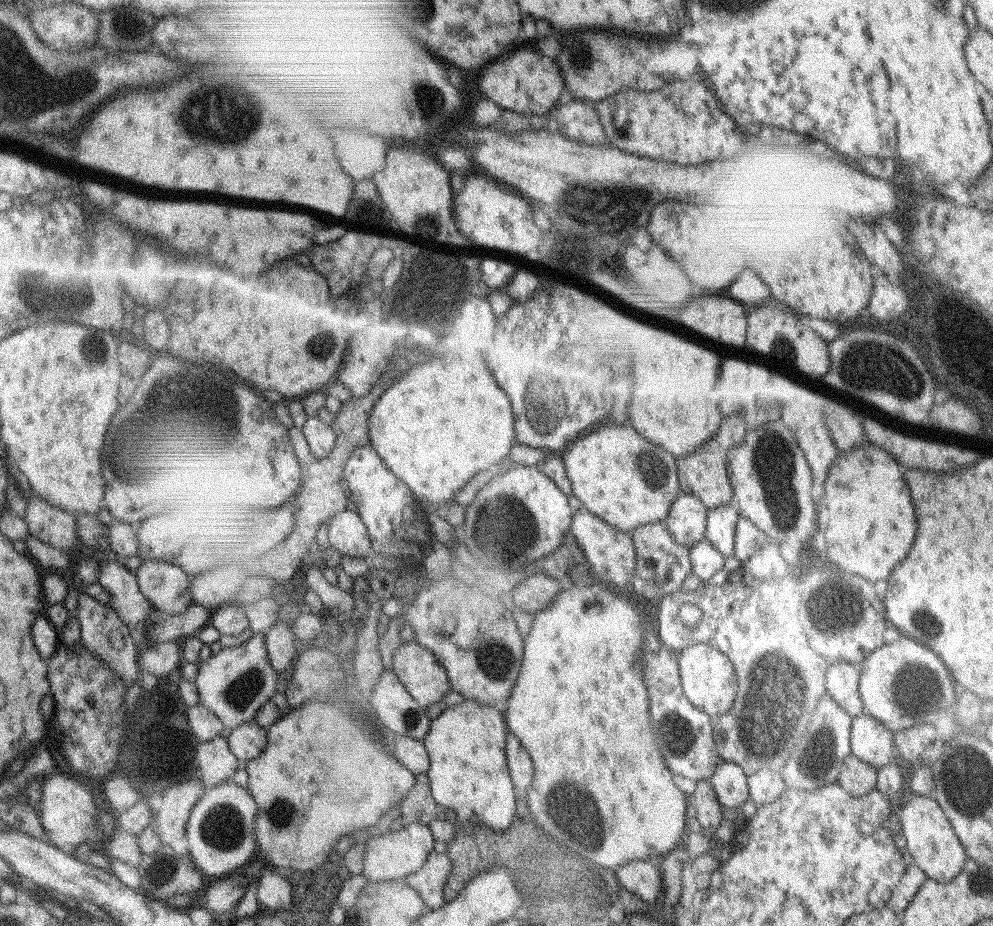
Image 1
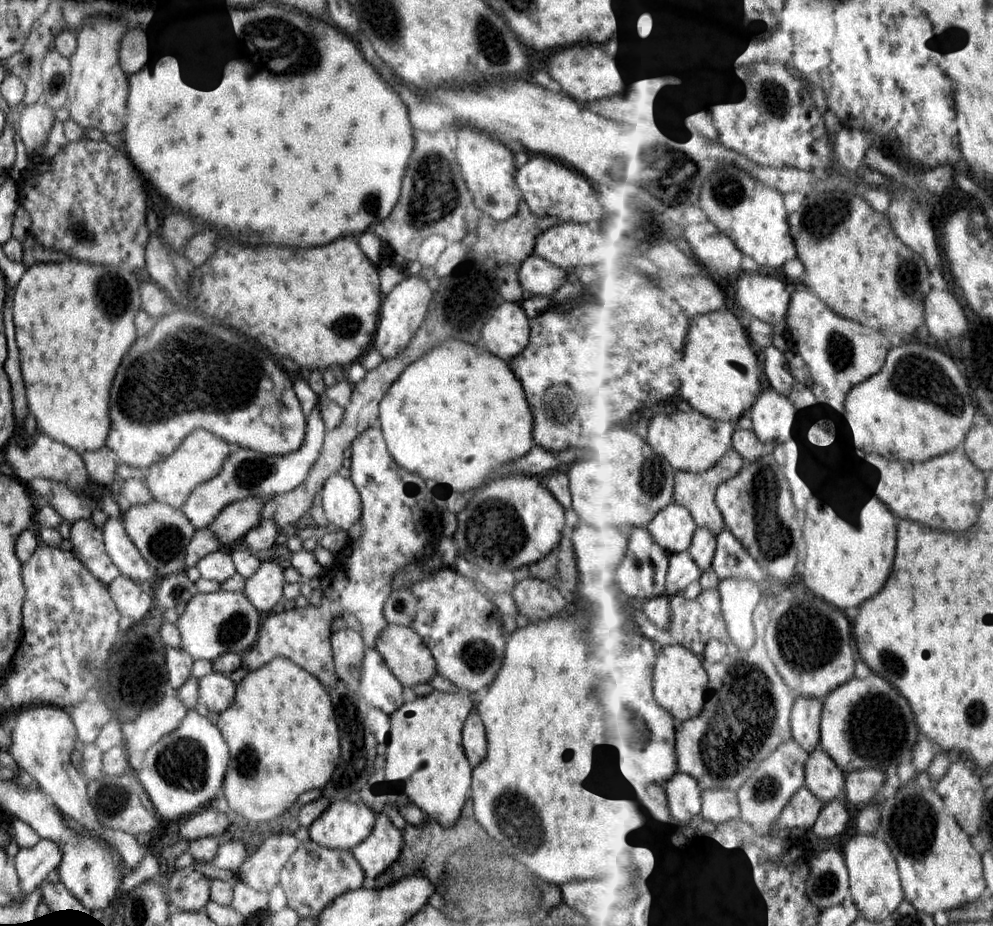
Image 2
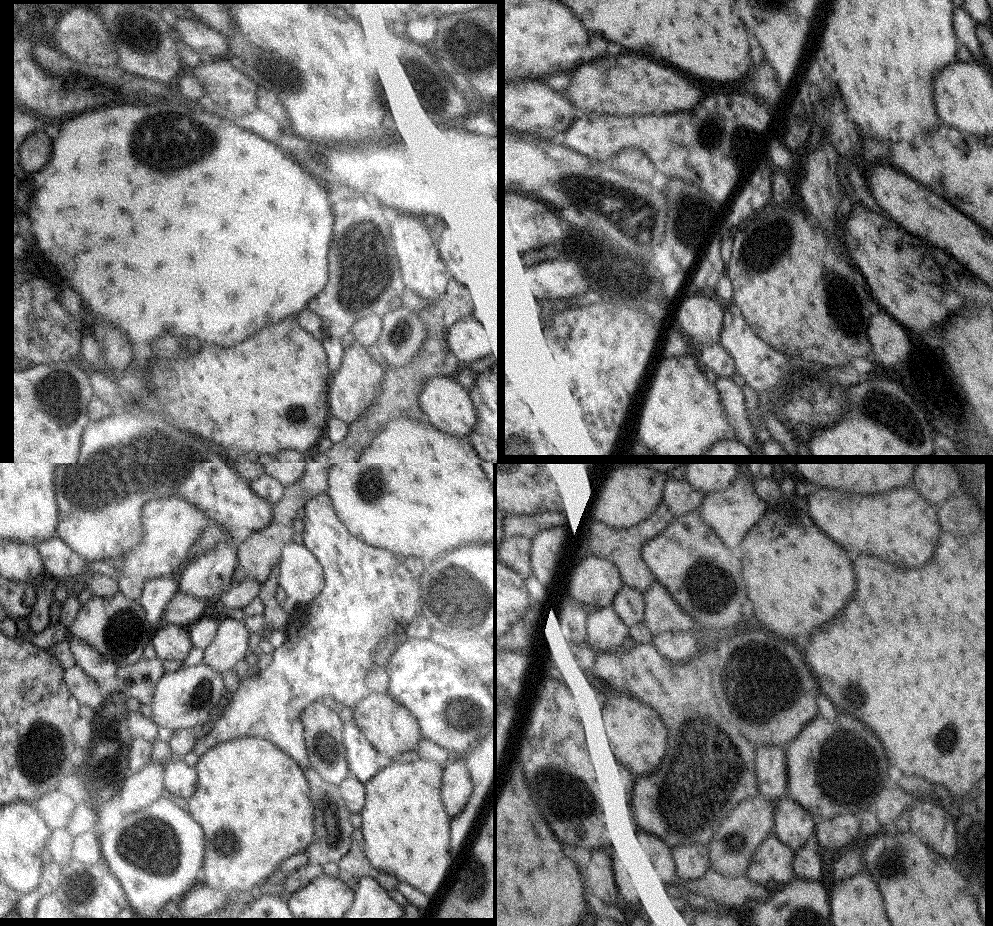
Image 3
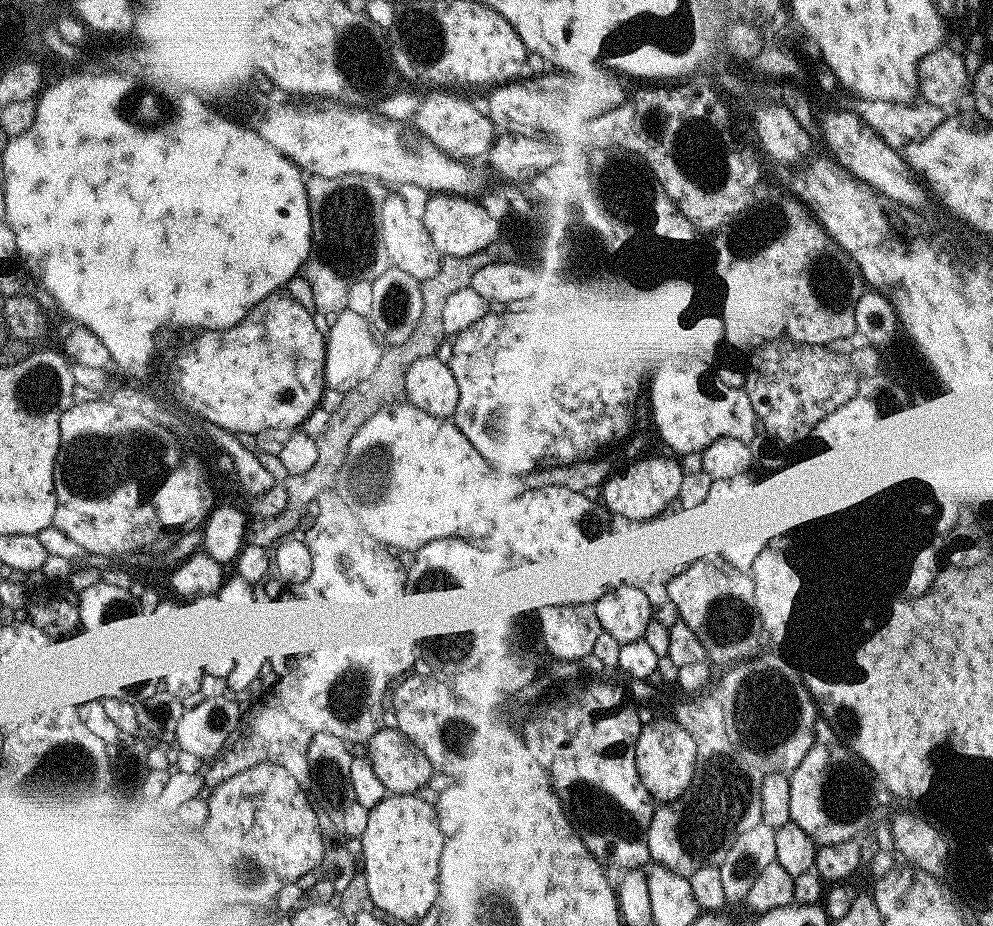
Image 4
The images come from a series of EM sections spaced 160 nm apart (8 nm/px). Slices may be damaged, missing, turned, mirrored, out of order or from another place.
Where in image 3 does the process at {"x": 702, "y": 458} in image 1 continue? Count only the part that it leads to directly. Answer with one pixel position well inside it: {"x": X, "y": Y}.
{"x": 623, "y": 546}

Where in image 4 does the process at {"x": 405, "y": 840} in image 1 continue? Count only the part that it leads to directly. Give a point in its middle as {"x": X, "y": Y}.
{"x": 320, "y": 925}

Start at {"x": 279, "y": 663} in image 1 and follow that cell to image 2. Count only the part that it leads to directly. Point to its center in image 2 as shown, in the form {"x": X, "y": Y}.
{"x": 264, "y": 590}

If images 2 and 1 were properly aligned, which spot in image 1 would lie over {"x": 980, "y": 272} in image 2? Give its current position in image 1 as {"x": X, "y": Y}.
{"x": 922, "y": 243}

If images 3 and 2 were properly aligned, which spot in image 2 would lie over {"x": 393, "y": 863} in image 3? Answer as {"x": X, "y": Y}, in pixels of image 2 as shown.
{"x": 409, "y": 799}

